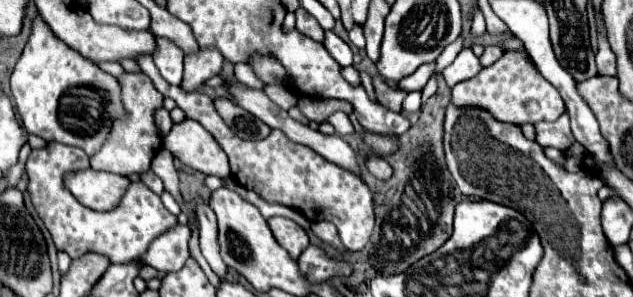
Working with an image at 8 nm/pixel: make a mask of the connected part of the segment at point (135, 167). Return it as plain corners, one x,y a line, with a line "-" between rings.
124,72
118,76
120,88
122,88
122,102
126,116
116,118
116,126
112,126
112,134
108,134
104,146
90,158
92,170
106,170
120,176
130,174
142,174
150,170
150,162
156,156
156,152
162,148
162,136
154,122
154,112
162,108
164,96
152,86
150,78
142,72

